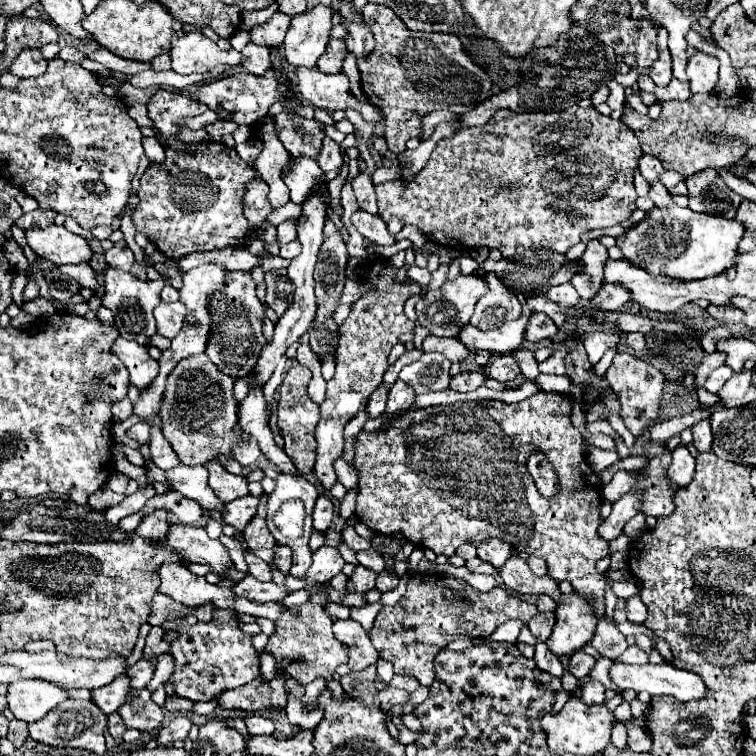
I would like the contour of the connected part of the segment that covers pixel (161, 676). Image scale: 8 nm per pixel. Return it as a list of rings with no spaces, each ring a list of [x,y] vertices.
[[[162,653],[158,657],[158,661],[164,661],[164,667],[156,667],[156,673],[152,677],[152,681],[148,683],[148,689],[156,691],[158,687],[162,687],[166,681],[170,681],[170,677],[174,675],[174,657],[170,653]]]

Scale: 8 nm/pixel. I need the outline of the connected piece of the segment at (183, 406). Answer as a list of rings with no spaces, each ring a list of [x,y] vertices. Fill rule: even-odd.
[[[196,355],[188,357],[188,361],[180,361],[176,369],[170,373],[166,381],[166,395],[164,403],[160,407],[160,419],[162,419],[162,433],[170,441],[172,449],[176,451],[178,459],[182,465],[188,467],[204,467],[210,461],[218,461],[220,455],[226,455],[228,459],[234,459],[234,447],[248,441],[248,433],[236,433],[234,429],[238,427],[238,405],[240,401],[234,395],[234,381],[230,375],[224,375],[206,355]]]

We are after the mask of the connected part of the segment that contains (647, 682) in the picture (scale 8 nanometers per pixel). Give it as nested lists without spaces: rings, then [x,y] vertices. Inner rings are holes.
[[[670,663],[660,665],[612,665],[610,667],[612,681],[624,691],[634,689],[636,693],[646,691],[650,695],[670,695],[678,701],[698,701],[704,699],[708,687],[702,677],[684,669],[676,669]]]

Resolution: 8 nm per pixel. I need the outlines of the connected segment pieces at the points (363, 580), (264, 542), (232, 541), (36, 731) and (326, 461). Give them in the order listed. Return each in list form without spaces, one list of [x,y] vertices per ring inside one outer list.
[[[358,565],[356,571],[354,571],[354,573],[350,575],[350,579],[348,579],[348,589],[350,589],[350,591],[358,591],[358,593],[366,593],[368,589],[374,589],[376,575],[378,575],[376,571]]]
[[[266,495],[260,497],[260,511],[252,523],[248,523],[248,529],[244,529],[244,541],[248,549],[274,549],[278,545],[266,527]]]
[[[222,534],[219,541],[229,550],[230,557],[236,568],[244,573],[248,572],[248,566],[243,556],[244,545],[233,537],[228,537]]]
[[[68,699],[64,701],[64,705],[58,705],[56,709],[52,709],[48,717],[32,723],[30,737],[52,747],[76,747],[76,749],[88,749],[92,753],[104,755],[106,753],[106,741],[104,741],[106,725],[108,725],[106,713],[94,701]]]
[[[374,257],[368,263],[368,271],[364,273],[364,283],[374,287],[368,289],[356,303],[352,303],[350,315],[340,325],[340,339],[336,347],[336,375],[332,381],[328,381],[326,389],[326,401],[320,405],[322,419],[316,427],[316,441],[318,441],[318,455],[314,473],[318,481],[322,483],[324,491],[330,491],[336,483],[336,471],[334,461],[342,457],[344,453],[344,427],[346,423],[356,417],[360,411],[366,409],[368,397],[374,393],[374,389],[380,385],[382,375],[388,369],[388,355],[390,349],[398,343],[398,337],[402,333],[410,333],[416,325],[404,315],[404,303],[420,295],[422,287],[406,277],[404,283],[396,281],[396,267],[390,267],[388,259]]]

